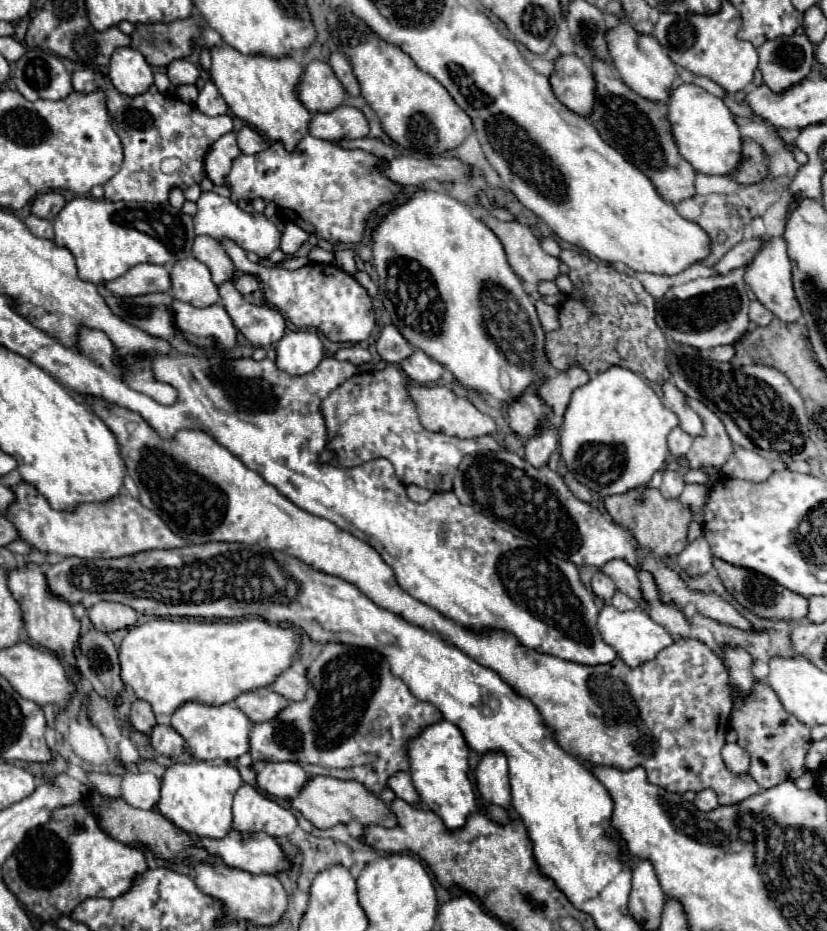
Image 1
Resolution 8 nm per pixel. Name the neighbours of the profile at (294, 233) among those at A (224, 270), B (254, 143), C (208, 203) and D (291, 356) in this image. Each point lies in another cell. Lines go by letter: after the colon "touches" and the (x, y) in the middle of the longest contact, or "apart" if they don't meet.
A: apart
B: apart
C: touches (280, 240)
D: apart

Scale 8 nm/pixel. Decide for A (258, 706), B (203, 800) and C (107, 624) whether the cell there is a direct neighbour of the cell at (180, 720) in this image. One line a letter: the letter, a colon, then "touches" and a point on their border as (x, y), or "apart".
A: touches (243, 712)
B: touches (210, 761)
C: apart

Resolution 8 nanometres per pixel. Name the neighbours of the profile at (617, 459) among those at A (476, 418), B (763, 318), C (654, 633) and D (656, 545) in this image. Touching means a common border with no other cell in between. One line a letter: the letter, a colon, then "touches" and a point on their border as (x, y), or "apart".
A: apart
B: apart
C: apart
D: touches (625, 492)

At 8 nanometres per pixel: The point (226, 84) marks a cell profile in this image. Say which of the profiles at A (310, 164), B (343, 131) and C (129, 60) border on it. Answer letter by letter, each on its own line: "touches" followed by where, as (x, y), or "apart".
A: touches (285, 146)
B: touches (309, 123)
C: apart

